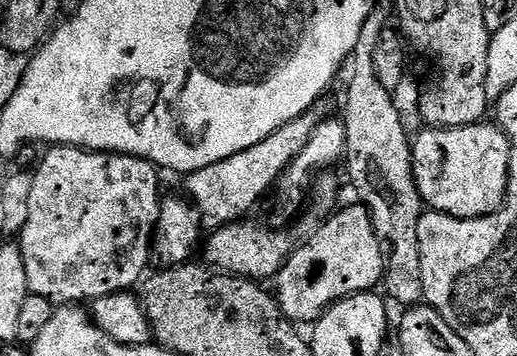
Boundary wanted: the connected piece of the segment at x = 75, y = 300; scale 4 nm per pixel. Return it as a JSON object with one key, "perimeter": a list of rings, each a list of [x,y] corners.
{"perimeter":[[[63,145],[53,146],[49,151],[52,152],[39,160],[32,175],[30,213],[18,236],[22,261],[26,261],[29,292],[46,297],[53,305],[84,305],[119,291],[132,291],[150,267],[152,231],[162,202],[161,172],[155,163],[136,155],[114,155]]]}

